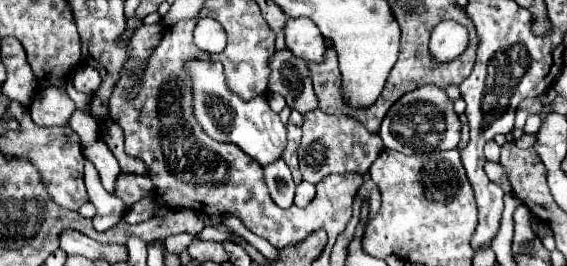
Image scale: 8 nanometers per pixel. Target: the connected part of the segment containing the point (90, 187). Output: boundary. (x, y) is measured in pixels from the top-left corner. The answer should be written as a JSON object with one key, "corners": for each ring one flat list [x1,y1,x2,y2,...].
{"corners":[[85,160,84,183,86,191,88,191,88,197,96,207,96,215,92,219,94,229,98,233,104,233,106,229,114,227,120,221,120,217,124,213,124,203,120,203,120,199,116,195,108,193,102,187,102,181,100,181,100,175,98,175,96,167,88,160]]}

